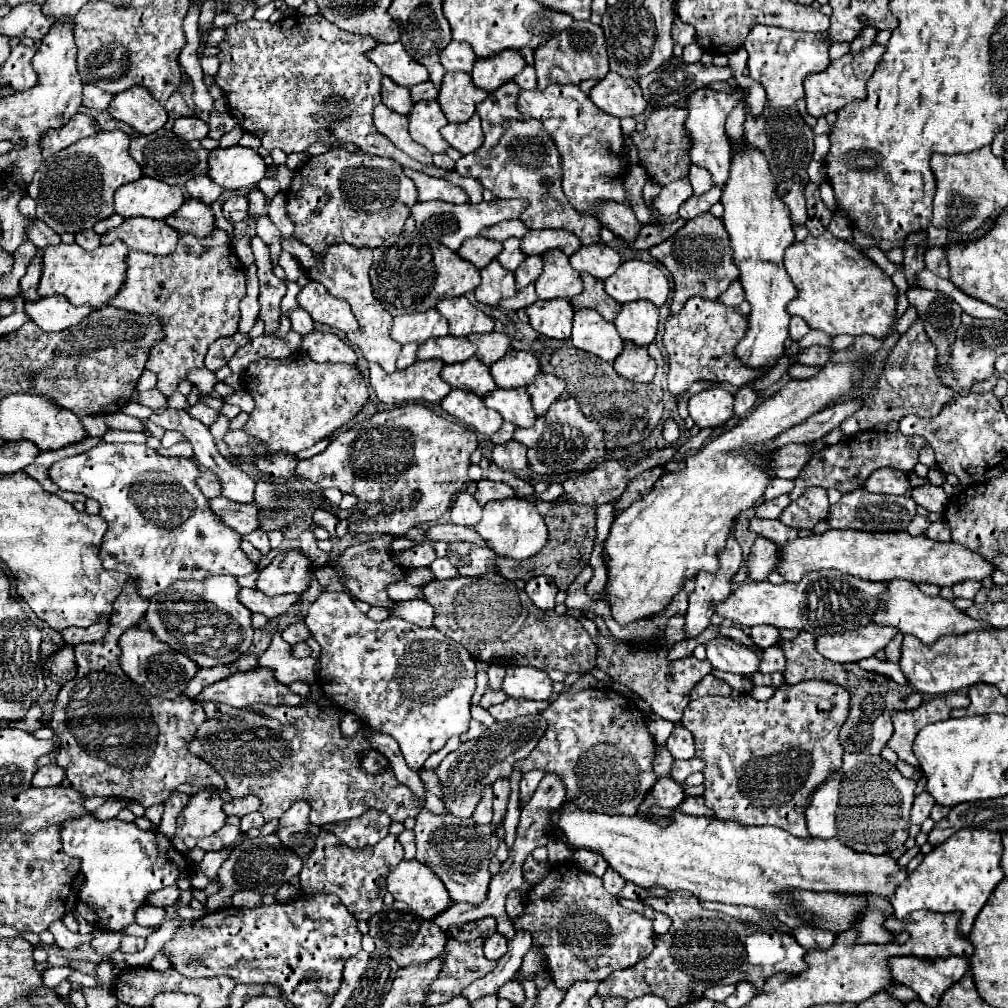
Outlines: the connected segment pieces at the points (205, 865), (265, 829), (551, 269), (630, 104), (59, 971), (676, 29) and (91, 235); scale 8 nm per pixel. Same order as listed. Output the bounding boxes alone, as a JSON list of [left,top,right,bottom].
[[199,849,231,896],[247,820,279,838],[535,250,583,300],[589,72,647,118],[43,966,71,990],[673,18,695,46],[75,230,101,250]]

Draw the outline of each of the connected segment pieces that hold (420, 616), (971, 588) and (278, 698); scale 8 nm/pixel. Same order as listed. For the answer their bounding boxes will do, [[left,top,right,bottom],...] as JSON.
[[389,600,433,626],[951,580,981,598],[193,666,303,708]]

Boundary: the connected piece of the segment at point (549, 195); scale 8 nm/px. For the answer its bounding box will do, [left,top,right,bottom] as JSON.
[455,80,601,244]

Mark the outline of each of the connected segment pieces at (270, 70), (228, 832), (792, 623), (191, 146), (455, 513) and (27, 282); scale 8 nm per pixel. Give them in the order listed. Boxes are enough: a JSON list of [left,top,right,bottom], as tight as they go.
[[215,14,447,178],[217,816,241,846],[715,570,887,636],[127,128,209,186],[449,492,481,526],[21,250,43,302]]

